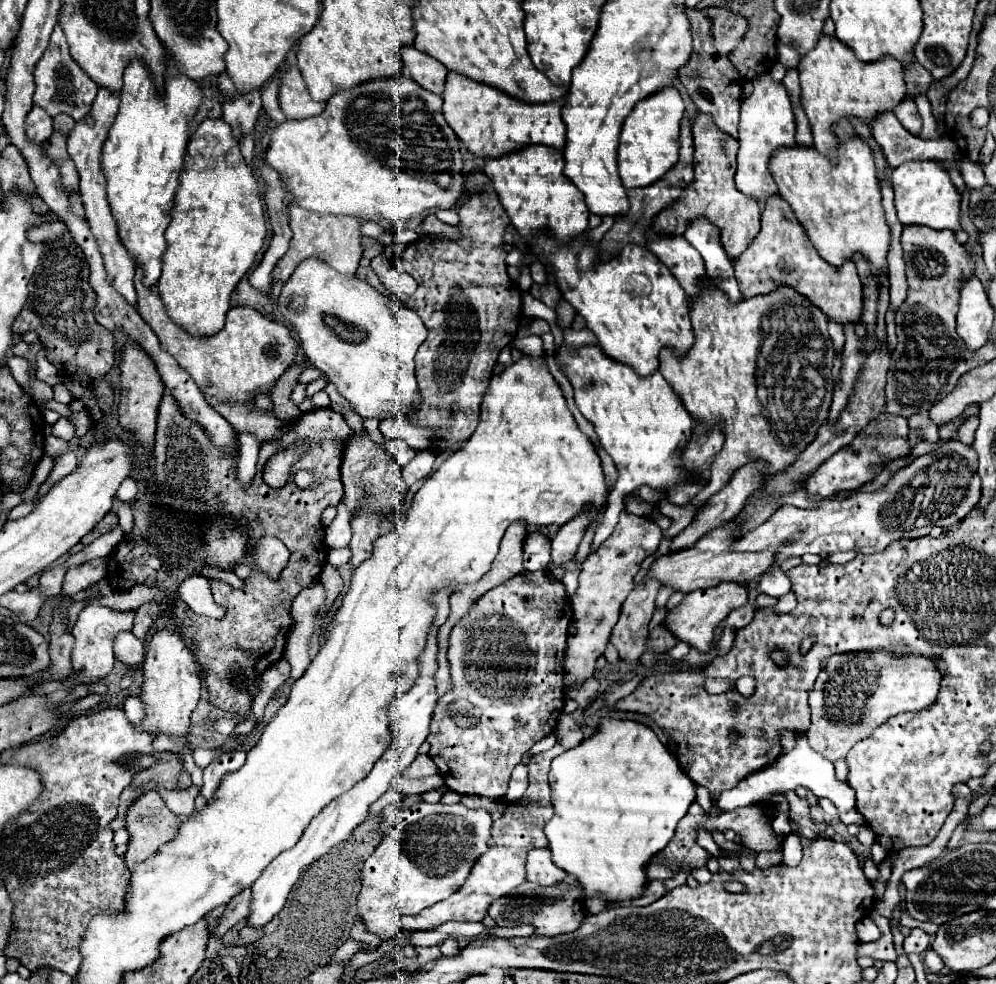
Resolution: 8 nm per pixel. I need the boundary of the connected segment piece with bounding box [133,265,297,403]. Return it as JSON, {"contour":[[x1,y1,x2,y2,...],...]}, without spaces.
{"contour":[[135,265,135,289,137,289,137,311,149,323,149,327,159,337,161,345,175,361,195,379,203,395,213,395,219,401,239,401,245,403,257,393,269,393,275,381,287,371,295,357,295,341,289,329,277,321,265,319,253,307,231,307,225,315,225,325,219,333,207,337,195,337,173,323,161,303,155,285,143,285,143,267]]}

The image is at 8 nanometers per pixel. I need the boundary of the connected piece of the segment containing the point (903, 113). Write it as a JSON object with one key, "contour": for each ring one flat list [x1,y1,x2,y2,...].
{"contour":[[907,95,907,101,903,101,903,103,899,103,895,107,895,115,897,115,897,119,903,123,903,127,907,131,911,131,913,135,919,135,919,131,921,131,921,117,917,113,915,101,909,95]]}

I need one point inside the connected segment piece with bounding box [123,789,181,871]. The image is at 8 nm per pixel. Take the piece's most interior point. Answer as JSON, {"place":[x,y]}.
{"place":[150,823]}

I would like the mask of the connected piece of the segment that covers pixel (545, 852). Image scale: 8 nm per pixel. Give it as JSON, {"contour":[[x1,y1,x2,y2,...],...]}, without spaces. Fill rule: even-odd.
{"contour":[[547,847,531,849,527,855,527,881,539,885,555,885,559,881,567,881,569,873,563,873,553,861,551,851]]}

